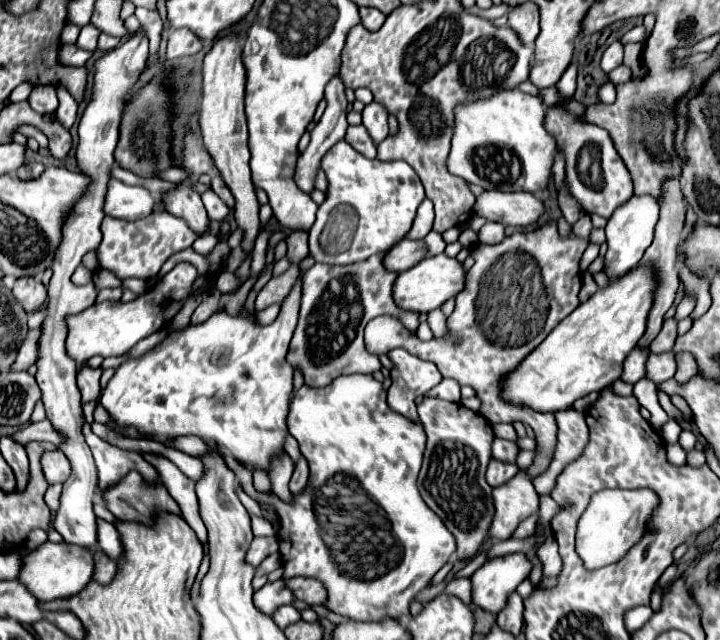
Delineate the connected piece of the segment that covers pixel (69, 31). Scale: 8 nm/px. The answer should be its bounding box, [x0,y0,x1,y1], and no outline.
[61,23,80,44]

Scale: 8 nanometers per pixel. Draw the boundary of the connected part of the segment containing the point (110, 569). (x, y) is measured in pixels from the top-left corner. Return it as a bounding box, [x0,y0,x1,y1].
[93,549,117,583]

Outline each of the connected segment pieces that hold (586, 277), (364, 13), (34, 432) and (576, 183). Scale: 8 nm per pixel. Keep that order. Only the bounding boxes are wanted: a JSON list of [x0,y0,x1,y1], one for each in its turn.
[[579,273,599,301],[359,7,385,31],[13,419,61,447],[545,103,633,219]]

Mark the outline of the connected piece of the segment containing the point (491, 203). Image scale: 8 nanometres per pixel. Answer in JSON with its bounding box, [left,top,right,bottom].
[473,191,543,227]

